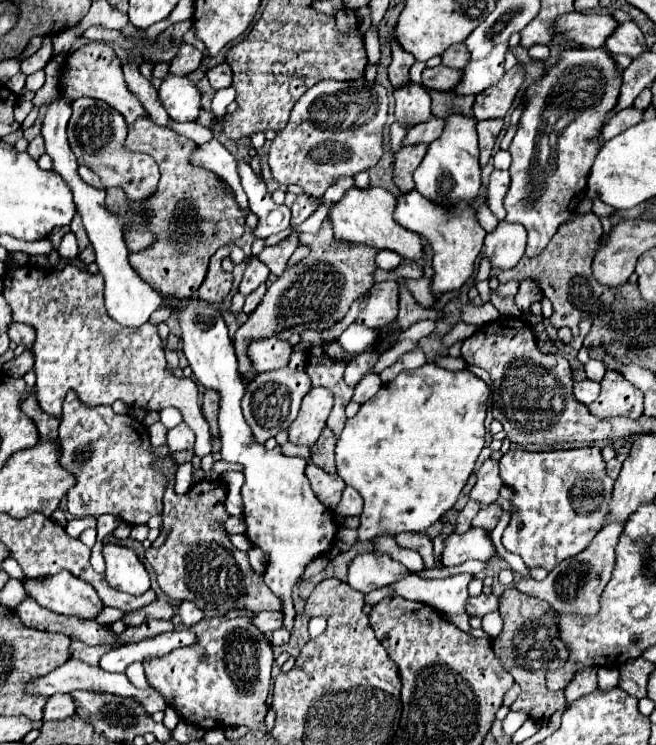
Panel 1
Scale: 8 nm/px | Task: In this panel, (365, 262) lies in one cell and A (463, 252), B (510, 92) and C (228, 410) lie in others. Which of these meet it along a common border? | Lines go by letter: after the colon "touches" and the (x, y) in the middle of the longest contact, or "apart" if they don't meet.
A: apart
B: apart
C: touches (238, 360)

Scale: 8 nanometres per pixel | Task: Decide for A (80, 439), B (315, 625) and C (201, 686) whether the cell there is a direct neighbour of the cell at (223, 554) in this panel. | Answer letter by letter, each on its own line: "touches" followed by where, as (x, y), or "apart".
A: touches (163, 496)
B: apart
C: touches (213, 617)

